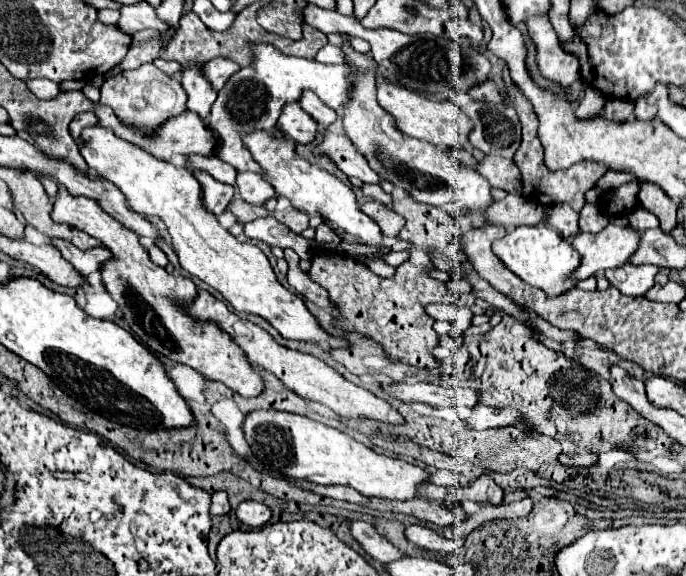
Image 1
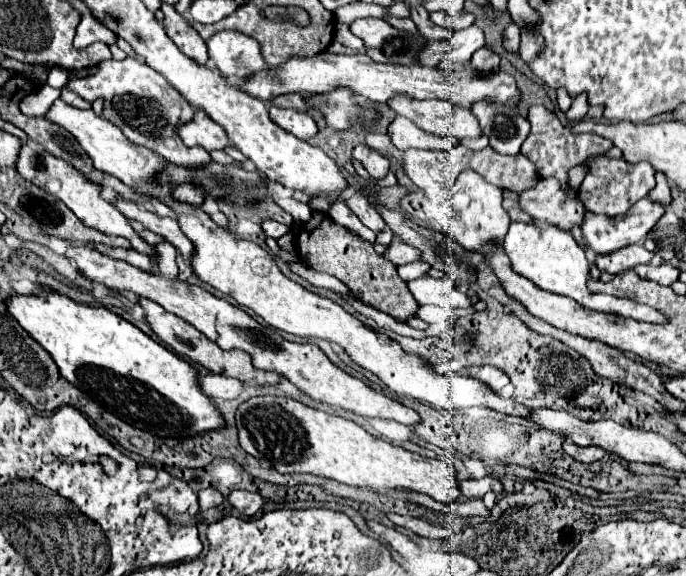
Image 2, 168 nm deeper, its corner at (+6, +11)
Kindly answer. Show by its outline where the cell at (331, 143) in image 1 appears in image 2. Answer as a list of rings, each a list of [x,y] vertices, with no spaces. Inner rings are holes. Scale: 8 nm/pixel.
[[[356,145],[356,149],[352,149],[352,157],[358,159],[366,167],[366,171],[370,173],[370,177],[374,181],[386,177],[390,161],[382,153],[376,153],[374,149],[370,149],[366,145]]]

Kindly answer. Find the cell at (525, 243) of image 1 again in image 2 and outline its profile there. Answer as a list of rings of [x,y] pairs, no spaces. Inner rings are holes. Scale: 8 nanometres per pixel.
[[[512,223],[504,239],[504,253],[510,257],[512,269],[518,275],[530,279],[534,285],[538,285],[544,291],[566,295],[578,301],[586,309],[600,311],[600,313],[614,313],[614,315],[622,315],[622,317],[630,317],[630,319],[646,321],[646,323],[666,323],[668,321],[668,317],[654,307],[640,305],[632,299],[618,299],[610,295],[592,293],[586,287],[586,281],[590,277],[590,263],[586,259],[586,253],[574,241],[574,237],[564,229],[558,229],[554,225],[540,227],[536,223]]]

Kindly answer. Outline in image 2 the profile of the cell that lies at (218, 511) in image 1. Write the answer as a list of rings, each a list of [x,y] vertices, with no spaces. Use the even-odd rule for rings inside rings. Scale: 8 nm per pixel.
[[[202,489],[198,493],[198,503],[200,503],[200,511],[206,511],[210,507],[218,507],[224,501],[224,495],[216,489]]]

